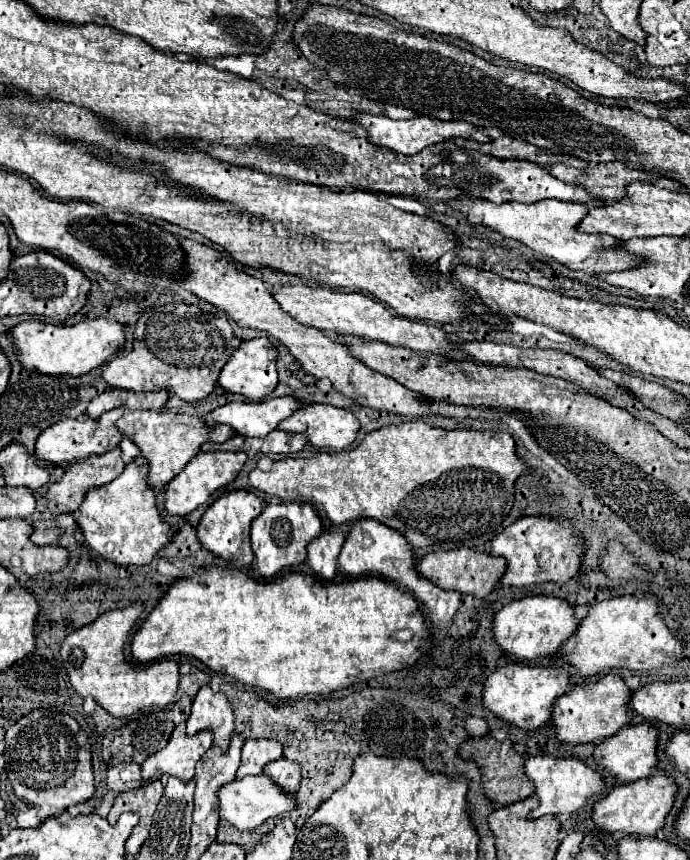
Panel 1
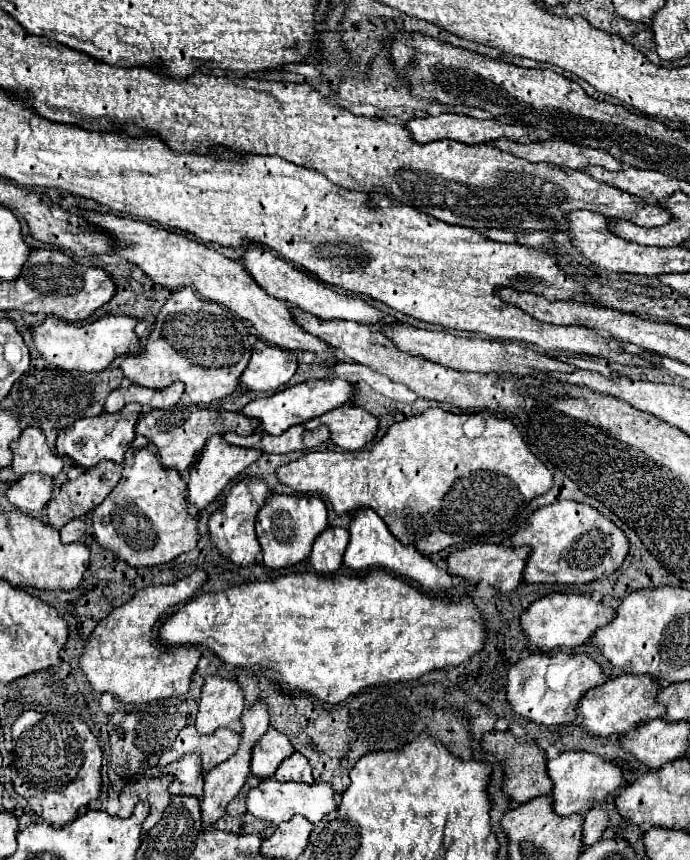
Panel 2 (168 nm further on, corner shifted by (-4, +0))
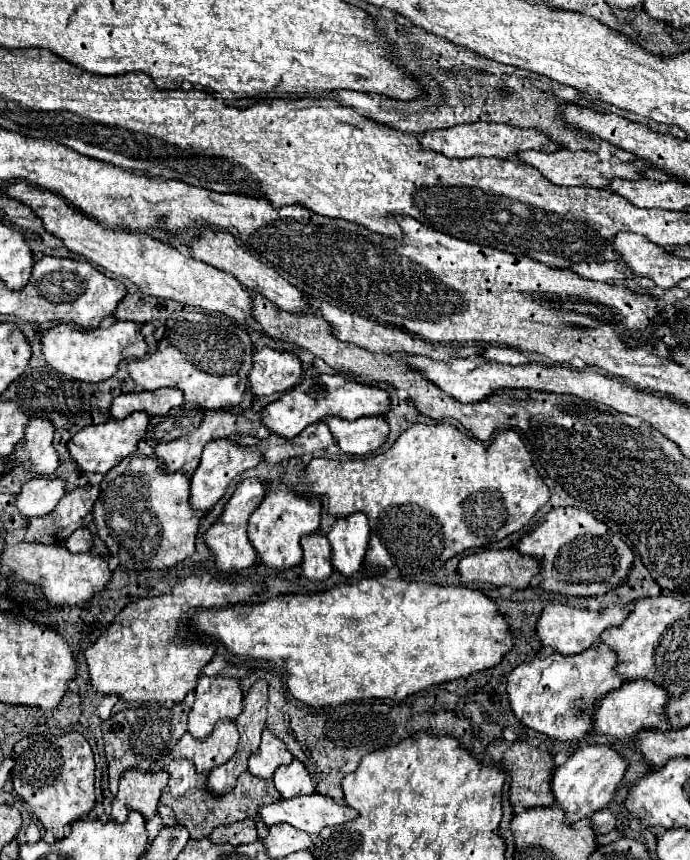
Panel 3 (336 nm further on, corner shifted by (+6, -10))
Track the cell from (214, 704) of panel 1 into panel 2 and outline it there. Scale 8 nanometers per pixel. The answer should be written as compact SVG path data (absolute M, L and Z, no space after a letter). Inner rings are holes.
M206 677L202 685L200 711L196 717L196 729L200 733L214 733L216 729L230 727L236 733L242 733L240 715L244 709L242 687L232 679Z

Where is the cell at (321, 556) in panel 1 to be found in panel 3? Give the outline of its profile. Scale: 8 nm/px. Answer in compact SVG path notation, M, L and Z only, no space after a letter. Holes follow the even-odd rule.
M314 533L302 537L302 571L304 577L310 581L324 581L332 573L332 561L330 561L330 541L328 537Z

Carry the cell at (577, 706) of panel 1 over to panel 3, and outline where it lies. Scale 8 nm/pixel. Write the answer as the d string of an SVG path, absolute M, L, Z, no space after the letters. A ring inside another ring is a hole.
M648 679L624 683L620 689L614 689L606 697L602 697L598 701L598 705L594 707L594 713L592 713L594 733L596 735L608 735L612 739L626 739L626 737L634 737L642 729L668 731L670 723L664 715L664 703L666 701L668 701L666 691Z

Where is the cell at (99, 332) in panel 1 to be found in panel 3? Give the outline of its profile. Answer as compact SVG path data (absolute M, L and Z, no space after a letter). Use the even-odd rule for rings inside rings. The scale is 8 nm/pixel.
M114 321L108 327L98 327L90 331L74 329L74 325L56 325L42 333L42 353L44 361L54 367L58 373L64 373L72 379L98 383L112 377L118 371L118 363L124 359L142 359L148 353L144 335L140 333L142 325L132 321Z

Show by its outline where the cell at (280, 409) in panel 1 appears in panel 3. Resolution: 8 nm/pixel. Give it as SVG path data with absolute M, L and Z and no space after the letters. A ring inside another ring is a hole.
M318 375L314 379L304 379L298 387L286 391L278 401L272 401L270 405L266 405L260 413L260 419L270 429L270 433L276 433L278 437L284 437L284 439L292 439L304 427L320 421L326 415L354 421L364 415L386 413L388 403L390 403L388 393L378 387L368 387L354 379L344 379L340 375Z

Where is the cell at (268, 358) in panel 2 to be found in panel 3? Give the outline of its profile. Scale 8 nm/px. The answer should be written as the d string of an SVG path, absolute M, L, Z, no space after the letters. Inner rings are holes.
M264 347L252 357L252 371L248 373L250 389L256 397L284 393L300 383L300 361L292 353L282 353Z

